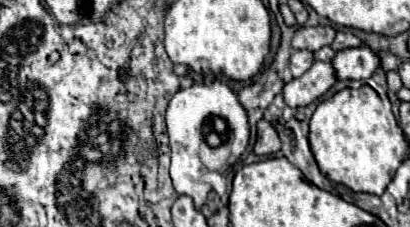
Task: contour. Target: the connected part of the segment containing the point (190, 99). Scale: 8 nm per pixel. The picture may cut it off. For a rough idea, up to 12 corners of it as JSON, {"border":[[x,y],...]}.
{"border":[[219,80],[193,84],[169,100],[173,188],[197,210],[211,184],[199,146],[205,120],[227,122],[231,162],[249,144],[237,96]]}

